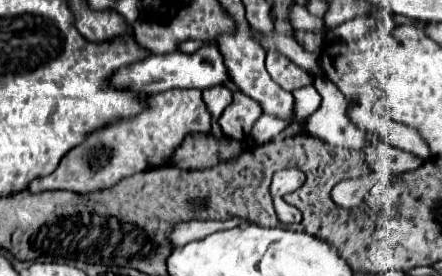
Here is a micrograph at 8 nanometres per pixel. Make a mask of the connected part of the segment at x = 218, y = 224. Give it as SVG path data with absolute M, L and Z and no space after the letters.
M230 219L230 221L188 221L188 223L182 223L174 229L174 233L170 235L170 241L178 247L178 245L186 245L190 241L196 241L196 239L202 239L210 233L216 233L220 229L230 229L230 227L236 227L236 225L242 225L244 221L242 219Z

